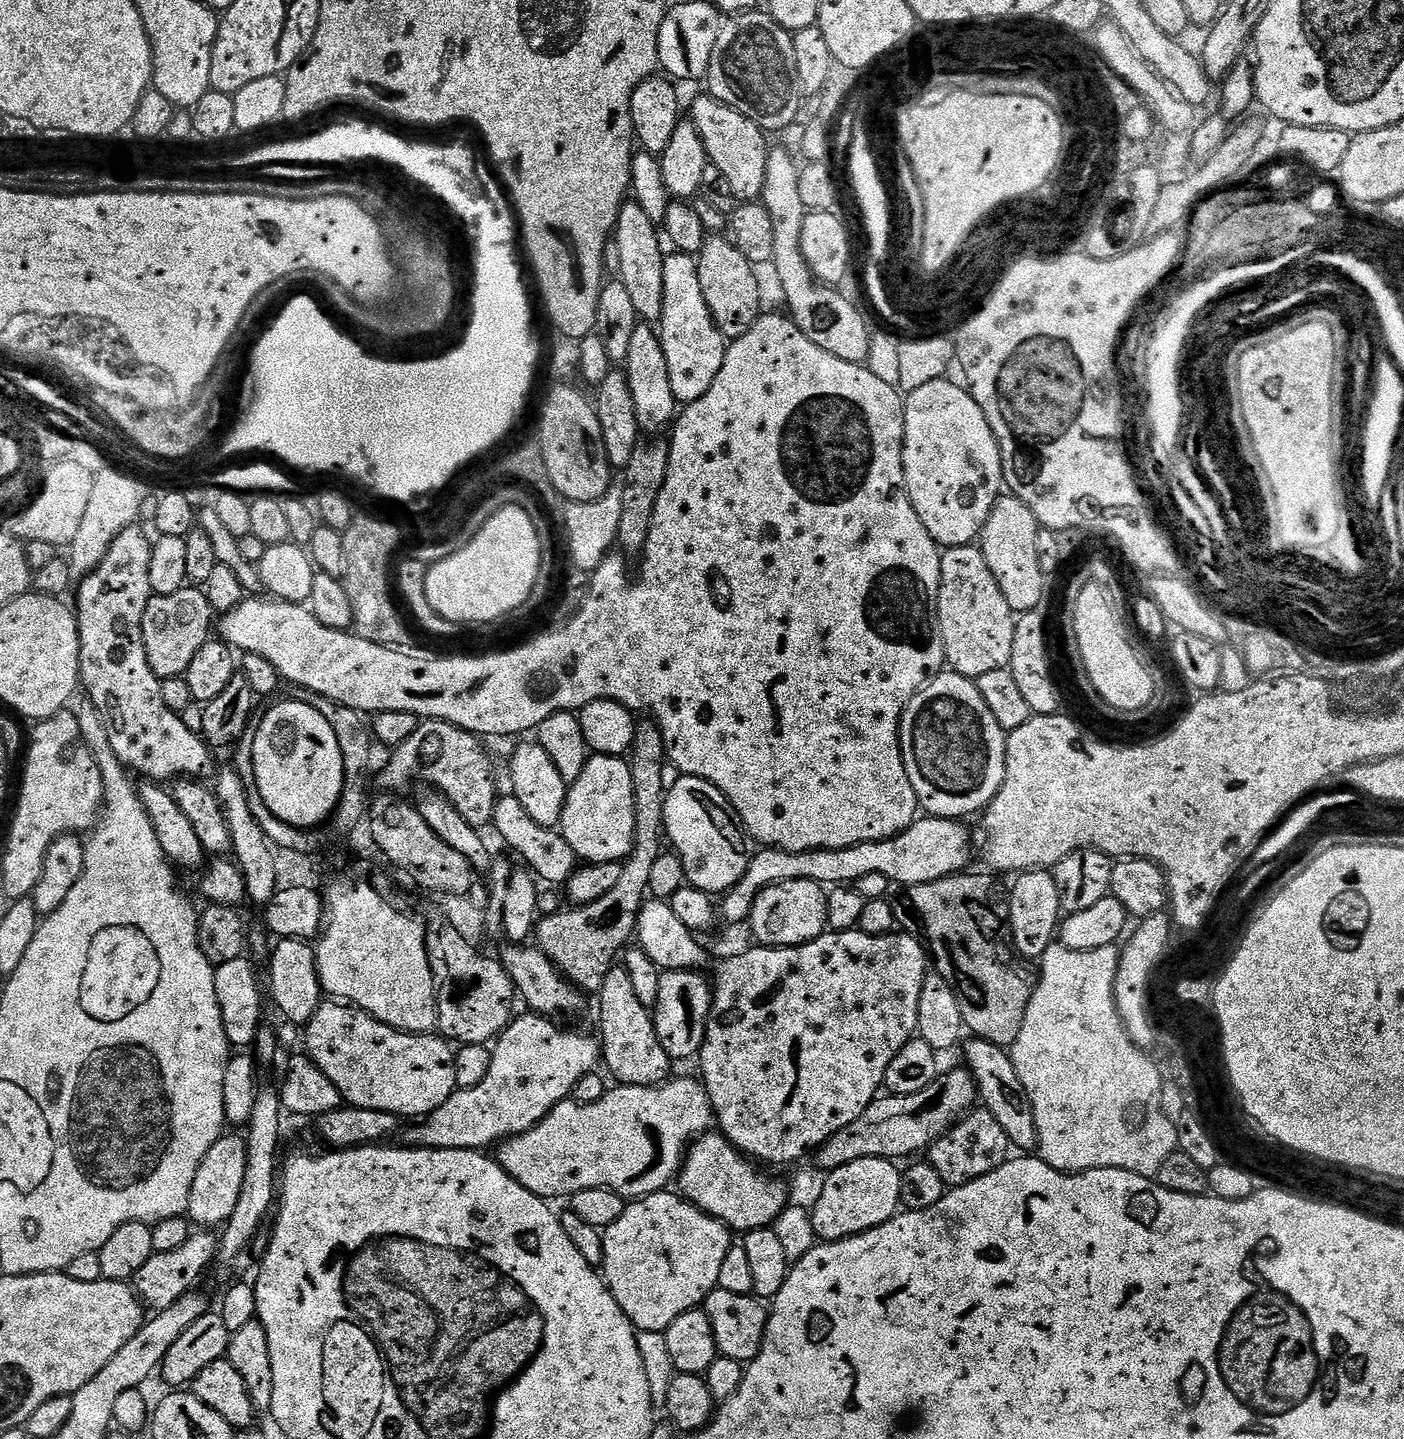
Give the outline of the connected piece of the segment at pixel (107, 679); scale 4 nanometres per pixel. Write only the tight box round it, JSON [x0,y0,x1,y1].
[74,526,209,782]

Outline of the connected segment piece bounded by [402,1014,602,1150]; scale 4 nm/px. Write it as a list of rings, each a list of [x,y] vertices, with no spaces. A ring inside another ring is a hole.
[[[537,1014],[517,1015],[512,1023],[500,1033],[492,1048],[490,1070],[486,1078],[473,1088],[457,1088],[438,1110],[434,1110],[419,1122],[403,1129],[403,1143],[409,1148],[433,1148],[434,1150],[488,1150],[488,1147],[499,1145],[511,1136],[530,1130],[542,1118],[554,1110],[563,1100],[575,1093],[578,1082],[587,1072],[597,1067],[602,1056],[602,1048],[595,1035],[587,1036],[584,1032],[563,1032],[556,1025],[555,1019]]]

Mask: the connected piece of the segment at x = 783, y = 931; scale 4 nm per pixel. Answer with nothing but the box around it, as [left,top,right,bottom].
[746,880,828,948]

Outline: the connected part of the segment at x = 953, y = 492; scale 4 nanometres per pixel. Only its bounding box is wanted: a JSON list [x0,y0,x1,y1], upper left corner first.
[904,378,1005,549]

